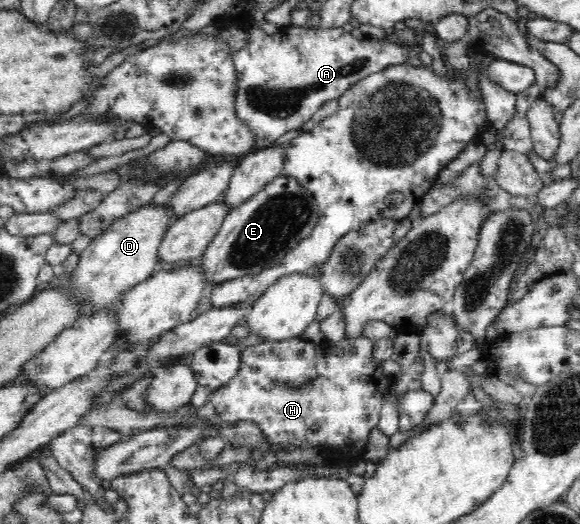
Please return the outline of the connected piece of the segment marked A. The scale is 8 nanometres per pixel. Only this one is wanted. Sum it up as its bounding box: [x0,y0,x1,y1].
[233,22,418,149]

